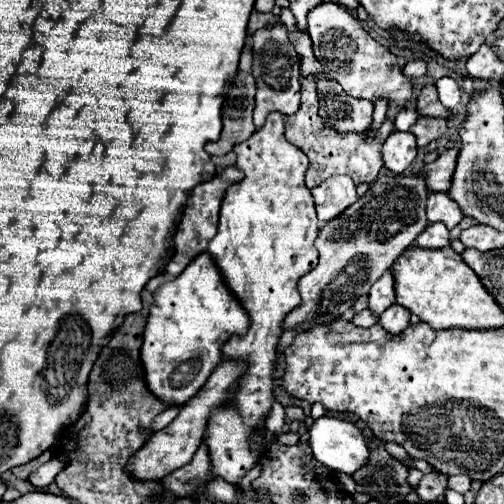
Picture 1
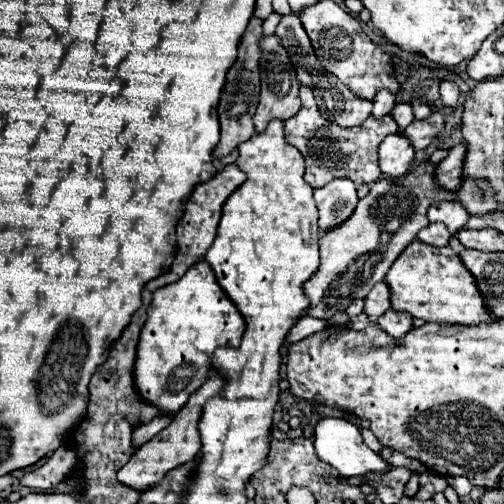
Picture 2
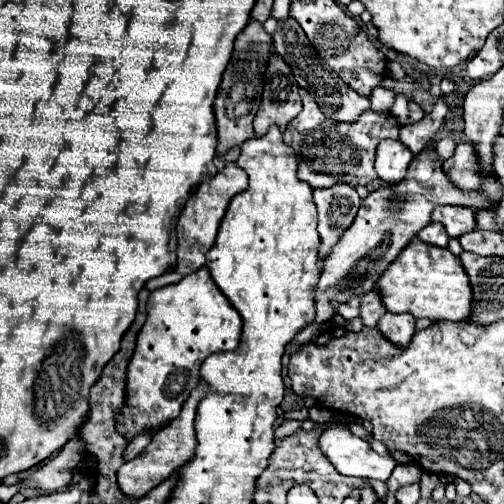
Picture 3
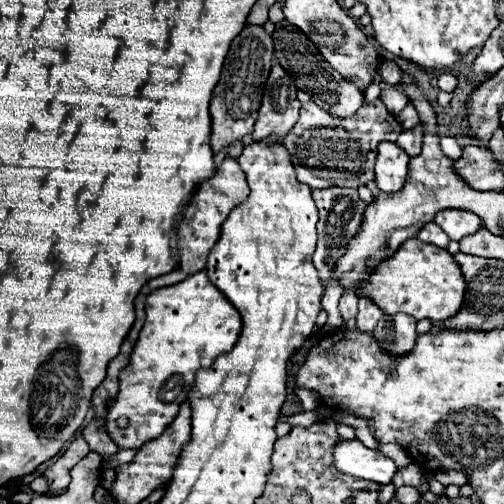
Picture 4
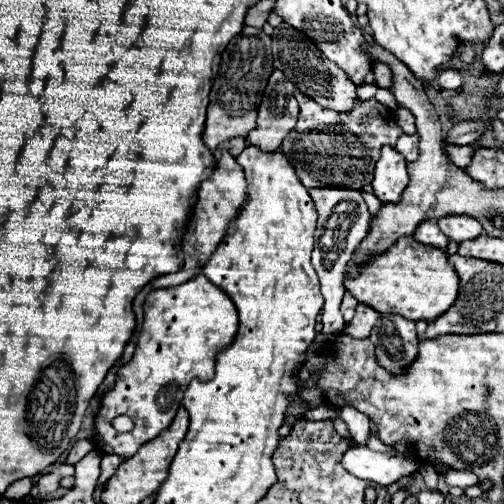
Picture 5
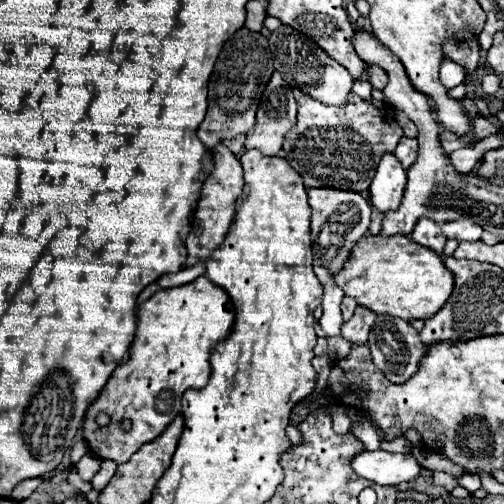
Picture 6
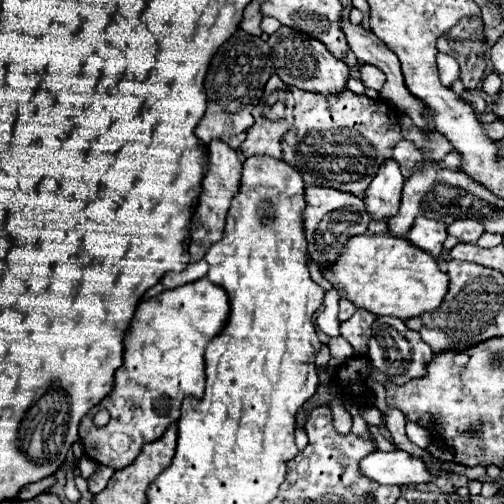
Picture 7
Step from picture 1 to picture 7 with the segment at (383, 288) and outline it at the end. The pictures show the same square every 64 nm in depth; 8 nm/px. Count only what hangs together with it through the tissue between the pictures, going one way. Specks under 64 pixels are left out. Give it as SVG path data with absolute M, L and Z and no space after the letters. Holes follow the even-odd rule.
M358 308L350 320L340 324L340 334L354 346L354 356L358 356L358 352L368 352L372 322L374 322L374 314Z

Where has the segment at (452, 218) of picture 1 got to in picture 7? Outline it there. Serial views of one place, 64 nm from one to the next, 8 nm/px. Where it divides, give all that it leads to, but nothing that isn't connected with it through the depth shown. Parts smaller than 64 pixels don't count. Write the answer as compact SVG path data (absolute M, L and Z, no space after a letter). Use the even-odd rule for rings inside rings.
M456 220L448 226L448 234L458 238L460 242L476 242L482 234L484 234L484 228L478 220Z

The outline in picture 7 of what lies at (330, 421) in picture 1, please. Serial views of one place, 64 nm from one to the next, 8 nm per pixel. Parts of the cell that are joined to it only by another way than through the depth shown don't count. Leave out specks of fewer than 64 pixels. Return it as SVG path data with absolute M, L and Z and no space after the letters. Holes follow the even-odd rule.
M370 452L360 460L360 472L378 484L420 484L430 482L434 474L428 466L408 452Z

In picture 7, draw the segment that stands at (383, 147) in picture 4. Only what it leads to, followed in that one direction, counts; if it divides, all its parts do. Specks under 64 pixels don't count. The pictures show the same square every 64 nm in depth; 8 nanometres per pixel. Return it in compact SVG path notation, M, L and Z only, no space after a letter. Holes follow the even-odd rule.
M384 160L380 164L378 176L370 182L364 204L374 218L390 218L398 212L400 208L400 198L402 198L402 186L404 186L404 176L400 172L400 166L396 160Z

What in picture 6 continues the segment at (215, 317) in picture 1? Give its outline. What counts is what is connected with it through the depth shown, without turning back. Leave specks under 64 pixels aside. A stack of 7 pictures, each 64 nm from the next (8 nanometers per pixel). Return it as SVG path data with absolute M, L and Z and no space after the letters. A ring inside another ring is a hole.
M200 276L180 288L158 290L138 308L138 328L134 334L134 342L130 346L130 356L122 362L114 374L110 376L106 388L98 396L98 400L88 408L84 422L84 438L98 458L110 458L118 464L130 460L130 456L146 442L152 442L162 430L180 414L180 400L188 388L204 388L210 380L210 354L216 344L226 340L234 326L234 306L230 296L216 284L212 284L206 276ZM106 412L110 416L108 426L98 426L96 416ZM122 418L132 420L132 428L126 432L118 426Z

